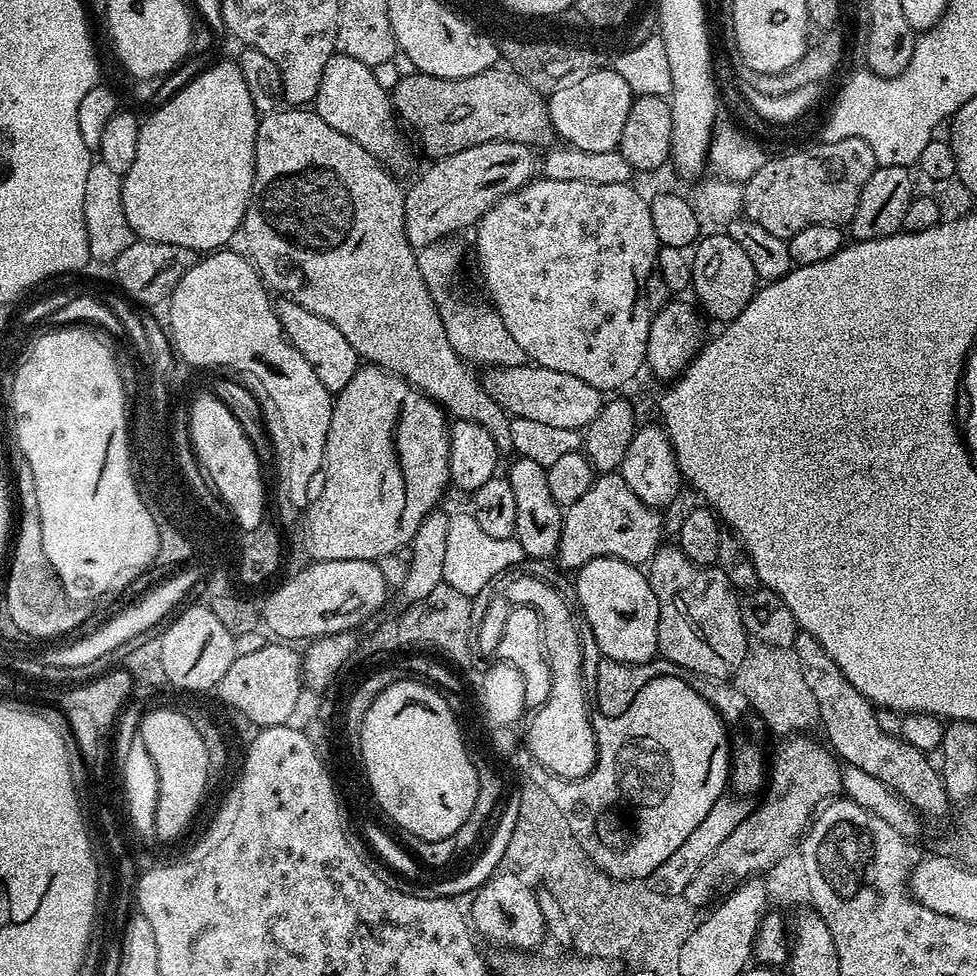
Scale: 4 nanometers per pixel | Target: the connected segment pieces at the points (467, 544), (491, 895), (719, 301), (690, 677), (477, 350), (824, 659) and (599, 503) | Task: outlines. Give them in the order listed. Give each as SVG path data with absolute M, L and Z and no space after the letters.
M465 514L465 516L453 515L451 517L450 531L446 533L444 583L454 586L454 590L458 590L470 598L476 598L476 595L495 576L502 575L507 568L514 567L519 560L523 561L524 559L522 546L515 538L490 538L478 526L471 514Z
M517 874L510 876L493 875L491 880L481 884L478 891L471 897L472 912L470 908L470 920L474 925L475 931L480 932L488 940L493 940L496 944L505 944L506 947L512 948L508 950L536 950L540 943L546 940L543 930L543 918L541 911L538 910L537 901L530 888L522 882Z
M725 233L703 236L693 247L691 289L707 314L719 323L731 323L752 301L758 288L758 277L746 250Z
M602 658L598 662L598 667L600 667L600 708L604 708L604 712L620 712L620 708L624 708L629 698L634 698L634 694L638 694L638 690L642 690L646 682L659 676L681 676L691 688L698 690L698 694L702 694L702 698L706 698L706 702L710 702L710 706L716 708L720 717L726 722L733 722L732 720L738 719L744 710L746 711L745 698L736 689L731 679L719 680L702 674L694 674L694 670L681 669L674 662L663 658L653 658L646 664L623 664Z
M444 237L438 242L432 242L430 246L417 251L416 261L422 273L423 281L426 282L433 299L439 303L440 317L443 326L446 327L446 336L450 340L450 346L467 363L484 364L485 367L514 368L527 363L527 356L522 346L515 341L497 314L496 309L487 303L472 304L460 298L450 296L452 282L464 256L464 244L459 237Z
M803 630L797 631L796 641L791 649L796 652L798 663L802 666L802 675L817 699L819 723L828 735L827 747L844 764L858 766L858 770L866 770L866 774L878 778L878 782L882 782L907 804L912 805L921 817L946 815L950 801L939 767L935 763L932 765L925 753L910 746L901 737L890 737L878 726L876 708L872 701L848 681L834 658L826 654L818 638Z
M600 474L593 479L590 490L578 498L578 502L563 509L562 534L555 554L555 559L560 560L562 567L579 570L586 562L603 556L618 558L637 566L647 565L652 559L662 544L664 517L634 495L627 497L624 516L620 516L620 492L622 481L619 475Z

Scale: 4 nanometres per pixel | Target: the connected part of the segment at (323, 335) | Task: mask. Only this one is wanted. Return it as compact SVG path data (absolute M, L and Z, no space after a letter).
M277 299L275 306L278 322L282 326L286 338L292 343L294 350L298 350L298 354L302 354L302 358L306 358L306 362L310 362L310 366L314 366L314 370L318 374L318 382L322 382L322 386L326 386L328 392L333 394L341 392L346 386L346 382L350 382L350 378L354 378L358 367L358 357L354 346L350 346L350 342L346 342L342 330L338 330L338 326L334 326L334 322L326 322L326 318L318 318L318 314L310 314L310 310L306 310L306 306L298 306L298 302L293 300Z

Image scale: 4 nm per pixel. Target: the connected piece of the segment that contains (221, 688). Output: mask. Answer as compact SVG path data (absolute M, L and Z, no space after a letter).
M265 642L262 650L237 656L230 670L222 674L214 689L215 695L220 695L222 703L229 704L250 723L256 724L257 729L289 723L300 704L302 689L302 656L292 648L295 647L284 642Z

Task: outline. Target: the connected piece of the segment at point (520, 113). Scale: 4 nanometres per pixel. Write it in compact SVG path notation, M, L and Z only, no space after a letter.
M500 66L482 70L482 74L470 74L470 78L457 80L434 78L430 74L417 71L409 76L401 76L398 86L394 86L390 95L399 123L409 133L412 131L416 135L421 150L432 160L441 160L450 154L458 154L458 150L466 150L470 146L478 146L491 140L522 142L529 146L537 146L536 144L548 146L554 140L552 119L545 93L534 90L521 76Z

